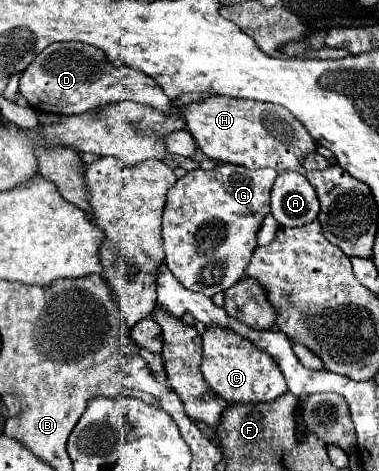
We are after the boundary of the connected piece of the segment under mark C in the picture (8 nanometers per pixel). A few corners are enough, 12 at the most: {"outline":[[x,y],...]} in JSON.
{"outline":[[208,325],[202,375],[228,405],[288,391],[268,353]]}

